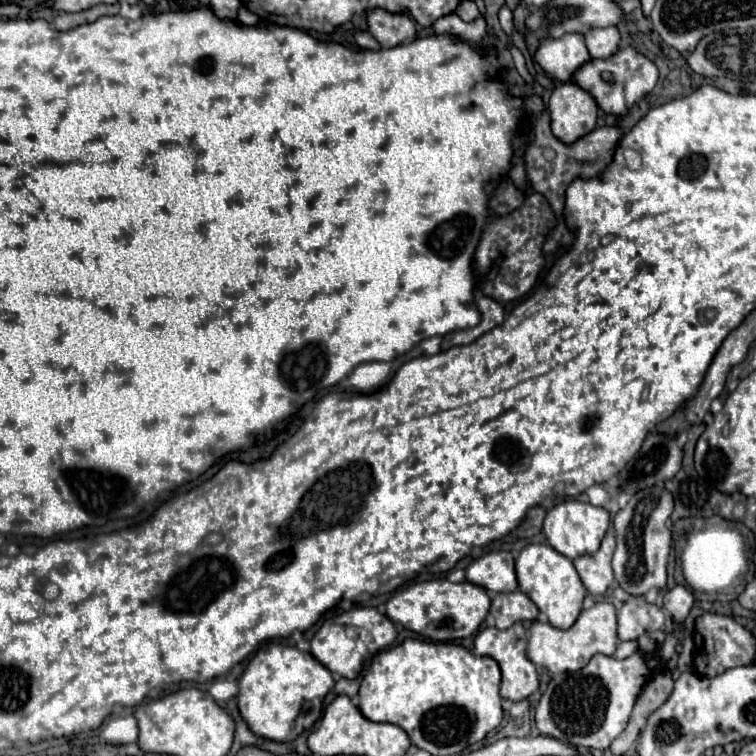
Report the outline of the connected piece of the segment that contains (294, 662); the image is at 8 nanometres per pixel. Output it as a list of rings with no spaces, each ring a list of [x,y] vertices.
[[[268,646],[254,654],[240,678],[238,708],[252,732],[276,742],[288,742],[320,718],[322,700],[332,686],[330,670],[310,652],[302,652],[294,646]]]

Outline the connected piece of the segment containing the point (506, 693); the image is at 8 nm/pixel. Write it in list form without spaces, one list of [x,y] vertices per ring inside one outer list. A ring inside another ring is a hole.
[[[520,622],[508,630],[498,630],[490,626],[480,630],[474,638],[474,652],[478,656],[492,656],[498,662],[502,670],[502,686],[500,686],[502,698],[520,702],[538,690],[538,674],[536,674],[534,664],[526,656],[526,630]]]

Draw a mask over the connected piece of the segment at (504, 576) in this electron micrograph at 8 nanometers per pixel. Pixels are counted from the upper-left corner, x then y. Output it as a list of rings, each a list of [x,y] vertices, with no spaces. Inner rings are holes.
[[[508,550],[488,552],[486,556],[474,560],[466,568],[466,580],[472,584],[478,584],[490,592],[518,590],[512,552],[508,552]]]

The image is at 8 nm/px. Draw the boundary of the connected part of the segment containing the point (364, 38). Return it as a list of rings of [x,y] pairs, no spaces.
[[[356,30],[354,32],[354,38],[356,38],[356,44],[360,46],[360,48],[370,48],[370,50],[376,50],[376,48],[380,48],[380,44],[368,34],[368,32],[362,32],[362,30]]]

